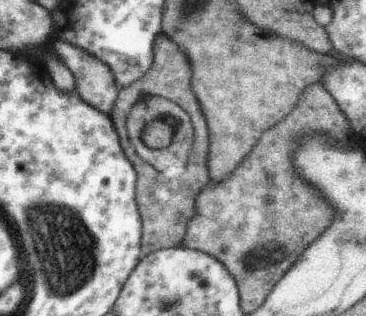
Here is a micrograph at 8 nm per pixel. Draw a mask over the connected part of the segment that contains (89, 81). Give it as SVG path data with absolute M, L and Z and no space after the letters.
M52 37L50 43L72 72L80 98L103 113L110 114L120 90L110 68L87 50L64 39Z

